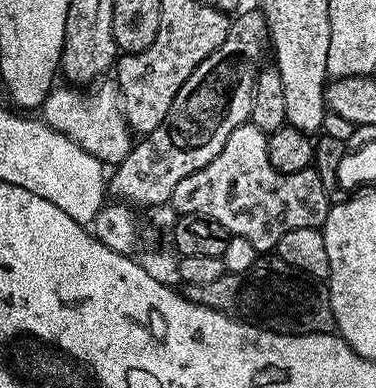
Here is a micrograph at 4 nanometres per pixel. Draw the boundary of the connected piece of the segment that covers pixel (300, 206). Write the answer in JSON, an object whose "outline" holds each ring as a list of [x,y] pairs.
{"outline":[[[249,122],[237,126],[237,130],[229,134],[221,153],[213,158],[213,162],[189,174],[189,178],[181,178],[181,182],[177,182],[177,190],[173,190],[169,204],[176,208],[180,217],[203,217],[220,223],[231,236],[240,236],[251,242],[259,254],[270,253],[267,252],[270,248],[271,251],[278,249],[281,238],[285,238],[289,230],[322,229],[329,207],[325,186],[321,186],[321,178],[315,173],[314,167],[293,174],[278,172],[269,162],[267,136]]]}

